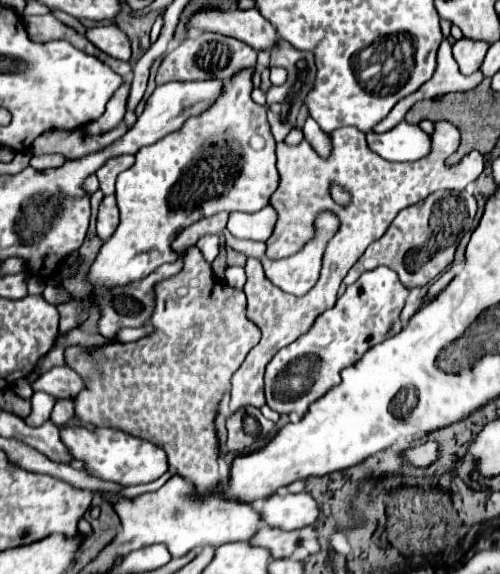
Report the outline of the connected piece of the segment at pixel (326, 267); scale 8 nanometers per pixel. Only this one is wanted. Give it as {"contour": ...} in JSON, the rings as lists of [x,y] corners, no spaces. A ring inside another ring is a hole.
{"contour":[[[449,121],[435,123],[433,137],[433,153],[413,163],[389,163],[379,157],[375,151],[367,147],[365,133],[355,127],[341,127],[331,133],[333,137],[333,153],[329,159],[321,159],[307,141],[301,141],[295,147],[285,143],[277,143],[277,169],[281,175],[281,183],[277,191],[271,195],[271,205],[277,209],[279,219],[275,223],[273,235],[267,239],[267,257],[269,259],[285,259],[303,249],[307,241],[315,237],[315,219],[323,211],[333,211],[339,217],[339,229],[335,237],[327,243],[327,251],[322,259],[319,281],[315,287],[303,297],[295,297],[283,293],[275,287],[263,271],[259,259],[247,259],[245,273],[245,295],[247,295],[247,319],[253,321],[261,331],[261,341],[249,351],[243,365],[231,377],[231,401],[229,411],[235,413],[243,407],[265,405],[263,397],[263,373],[267,363],[275,357],[279,349],[295,341],[299,335],[311,329],[315,319],[335,305],[338,290],[347,275],[347,271],[357,263],[357,259],[365,253],[369,243],[379,239],[395,215],[421,201],[439,189],[455,189],[463,191],[471,181],[475,181],[483,171],[483,155],[467,153],[455,167],[447,167],[445,159],[453,155],[459,147],[459,131]],[[339,181],[351,193],[351,203],[347,207],[337,205],[329,195],[329,183]]]}

